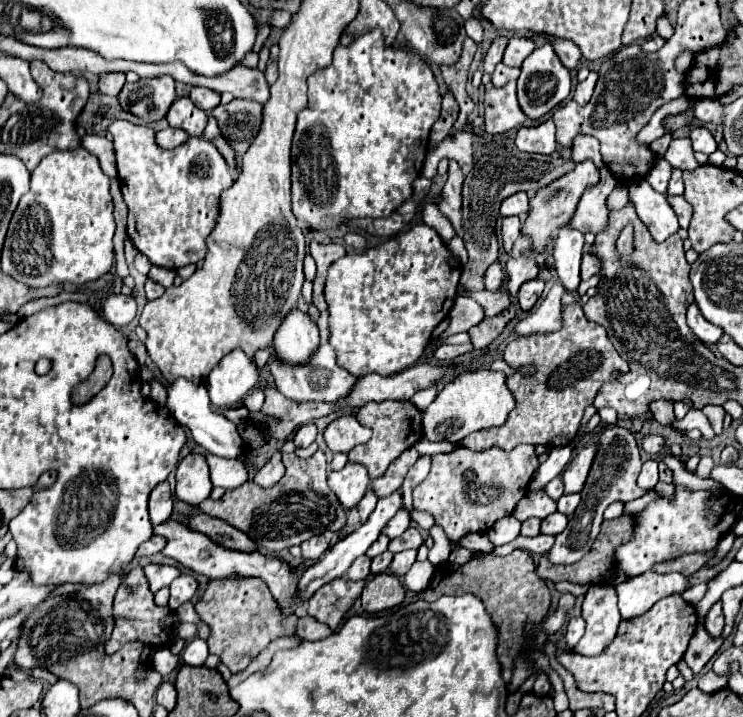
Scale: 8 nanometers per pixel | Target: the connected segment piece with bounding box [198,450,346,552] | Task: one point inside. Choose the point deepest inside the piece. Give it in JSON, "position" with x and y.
{"position":[302,505]}

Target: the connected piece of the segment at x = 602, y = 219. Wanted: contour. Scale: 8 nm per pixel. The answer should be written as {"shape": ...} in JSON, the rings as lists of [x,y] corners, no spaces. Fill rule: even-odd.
{"shape":[[[606,166],[600,170],[600,182],[596,186],[588,186],[576,206],[576,212],[570,220],[570,228],[598,234],[608,224],[608,208],[606,198],[618,184],[618,178],[614,178],[612,170],[606,170]]]}

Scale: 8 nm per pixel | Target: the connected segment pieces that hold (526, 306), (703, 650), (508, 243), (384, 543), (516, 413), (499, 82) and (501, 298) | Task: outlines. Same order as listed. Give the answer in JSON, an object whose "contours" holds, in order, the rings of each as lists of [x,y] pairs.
{"contours":[[[[530,280],[530,282],[526,282],[520,288],[520,292],[518,292],[518,304],[520,304],[520,308],[522,310],[530,310],[536,304],[536,300],[540,298],[542,290],[544,290],[544,282],[542,280]]],[[[700,624],[694,632],[694,638],[690,640],[690,646],[684,654],[684,660],[686,664],[692,668],[694,674],[700,674],[700,670],[704,668],[704,664],[716,654],[716,650],[722,646],[722,640],[720,638],[712,638],[704,626]]],[[[510,216],[510,218],[502,220],[502,244],[504,244],[506,254],[512,252],[514,240],[522,234],[520,230],[522,230],[522,222],[520,222],[518,216]]],[[[380,534],[378,540],[376,540],[368,550],[366,550],[366,556],[368,556],[368,558],[374,558],[374,556],[382,554],[382,552],[388,548],[388,542],[390,542],[390,538],[388,538],[386,534]]],[[[578,302],[562,306],[562,328],[556,332],[534,332],[528,336],[518,336],[516,340],[508,342],[506,350],[504,350],[504,360],[510,366],[522,366],[532,362],[536,366],[536,374],[534,376],[522,376],[522,374],[514,374],[508,378],[508,386],[516,398],[516,408],[510,412],[510,418],[506,420],[506,426],[500,426],[498,430],[482,430],[482,432],[474,432],[470,436],[466,436],[460,446],[470,448],[470,450],[488,450],[488,448],[500,448],[500,450],[512,450],[520,444],[544,444],[544,446],[566,446],[574,440],[580,422],[582,422],[582,414],[586,410],[588,404],[594,402],[600,386],[604,382],[608,382],[610,378],[616,378],[618,374],[624,374],[628,370],[628,364],[618,356],[618,352],[614,350],[612,342],[608,340],[608,334],[604,330],[604,326],[594,324],[590,320],[586,320],[582,306]]],[[[498,64],[496,66],[496,70],[494,70],[494,74],[492,74],[492,84],[494,86],[504,86],[506,82],[510,82],[510,80],[516,80],[520,76],[520,68],[510,68],[510,66],[506,66],[506,64]]],[[[459,287],[459,295],[474,298],[486,312],[486,316],[494,316],[504,312],[510,306],[510,296],[506,294],[506,290],[498,290],[498,292],[490,292],[490,290],[482,290],[482,292],[464,291]]]]}

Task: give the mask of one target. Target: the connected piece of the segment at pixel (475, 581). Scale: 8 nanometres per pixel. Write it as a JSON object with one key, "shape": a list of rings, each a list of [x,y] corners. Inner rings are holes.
{"shape":[[[514,550],[502,558],[496,558],[492,554],[484,558],[474,558],[464,566],[450,564],[438,566],[430,580],[430,586],[418,594],[418,600],[430,602],[438,600],[444,594],[462,596],[468,592],[484,602],[486,612],[490,614],[496,626],[498,632],[496,656],[500,662],[500,676],[504,682],[508,682],[512,676],[512,658],[518,654],[518,646],[522,644],[522,626],[524,622],[540,622],[546,616],[550,608],[550,590],[544,584],[544,580],[538,578],[532,556],[524,550]]]}

